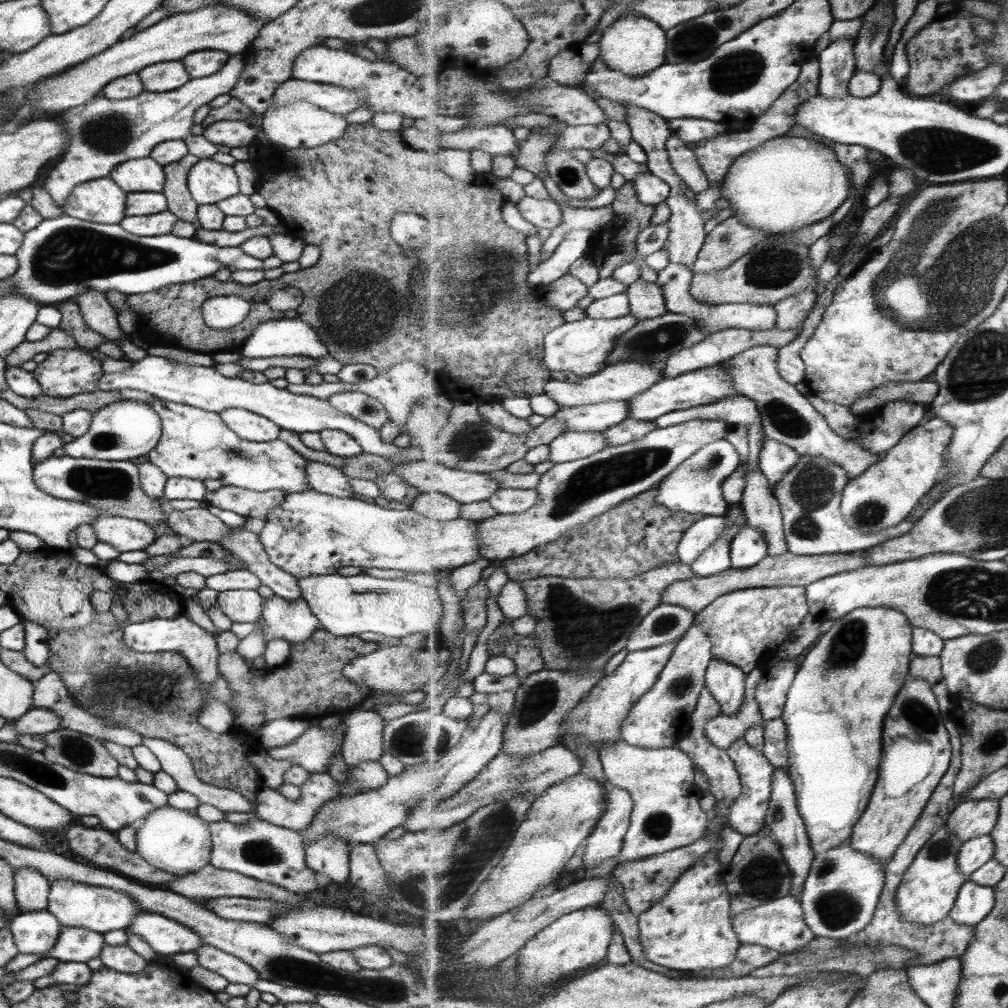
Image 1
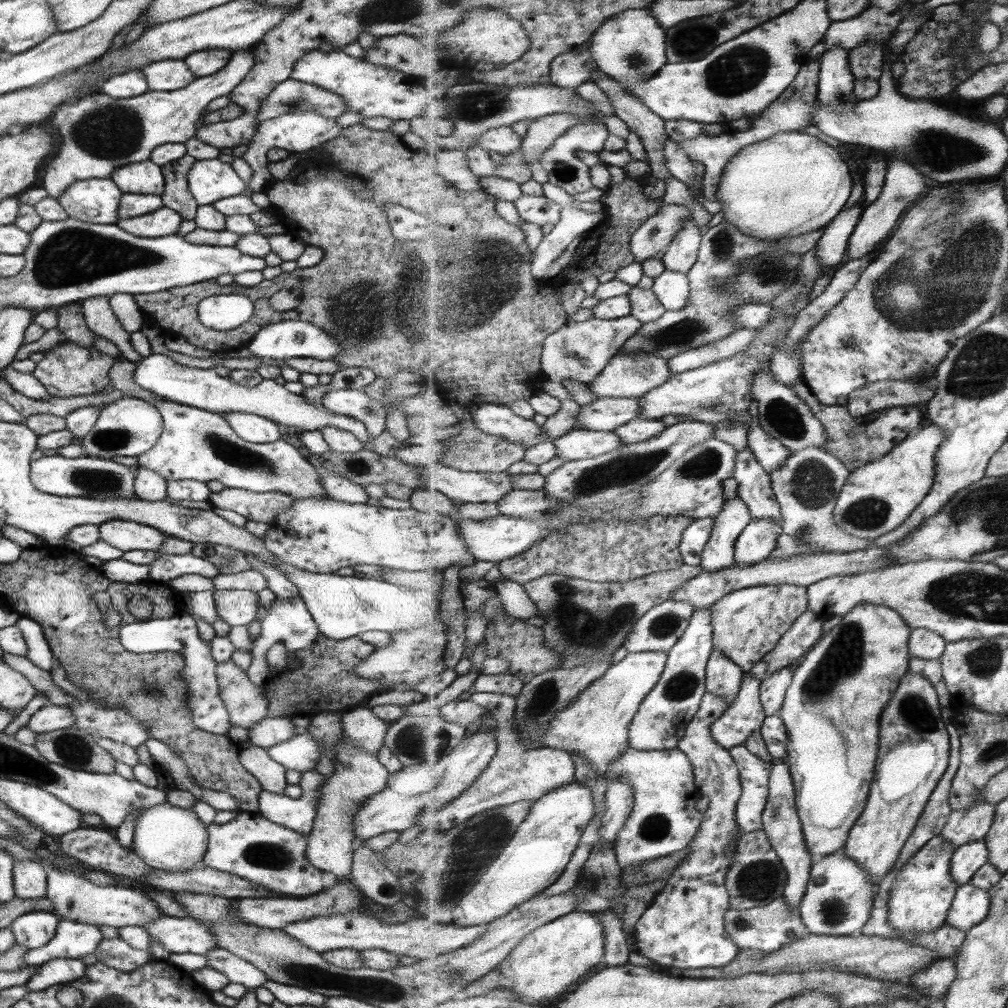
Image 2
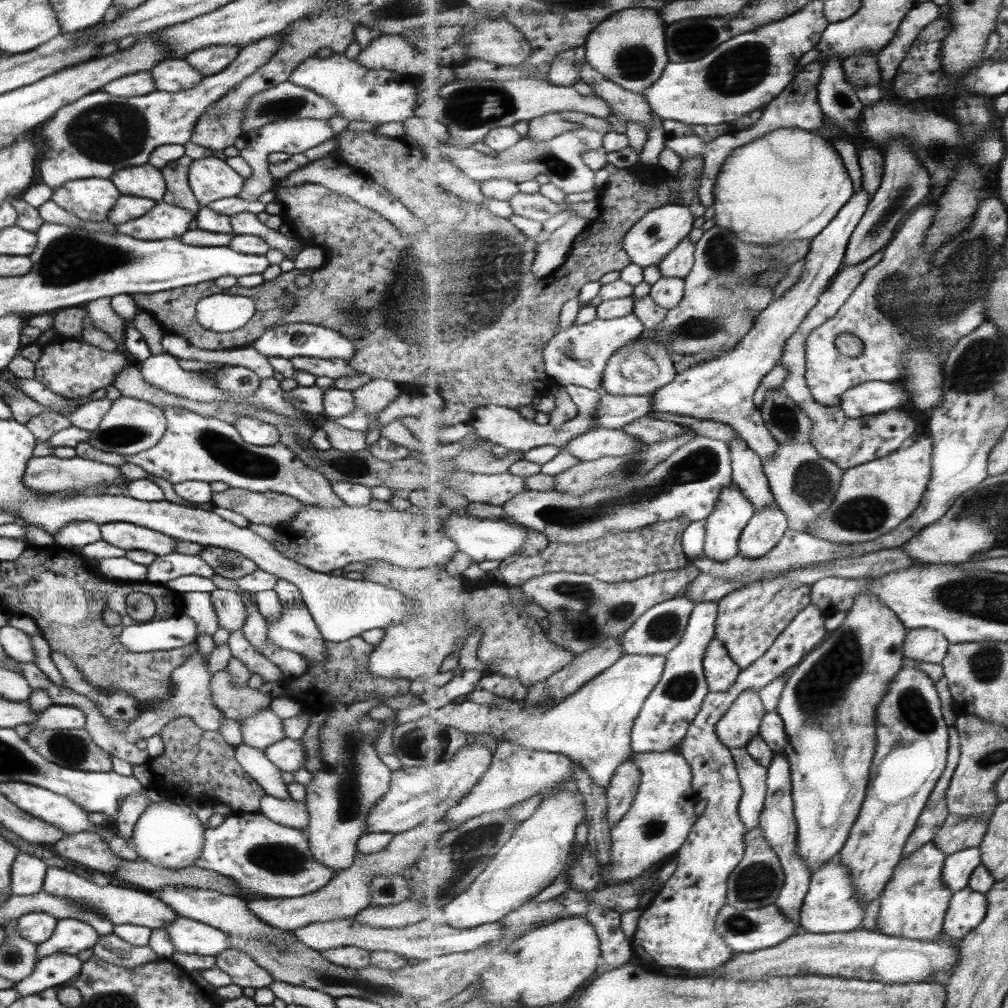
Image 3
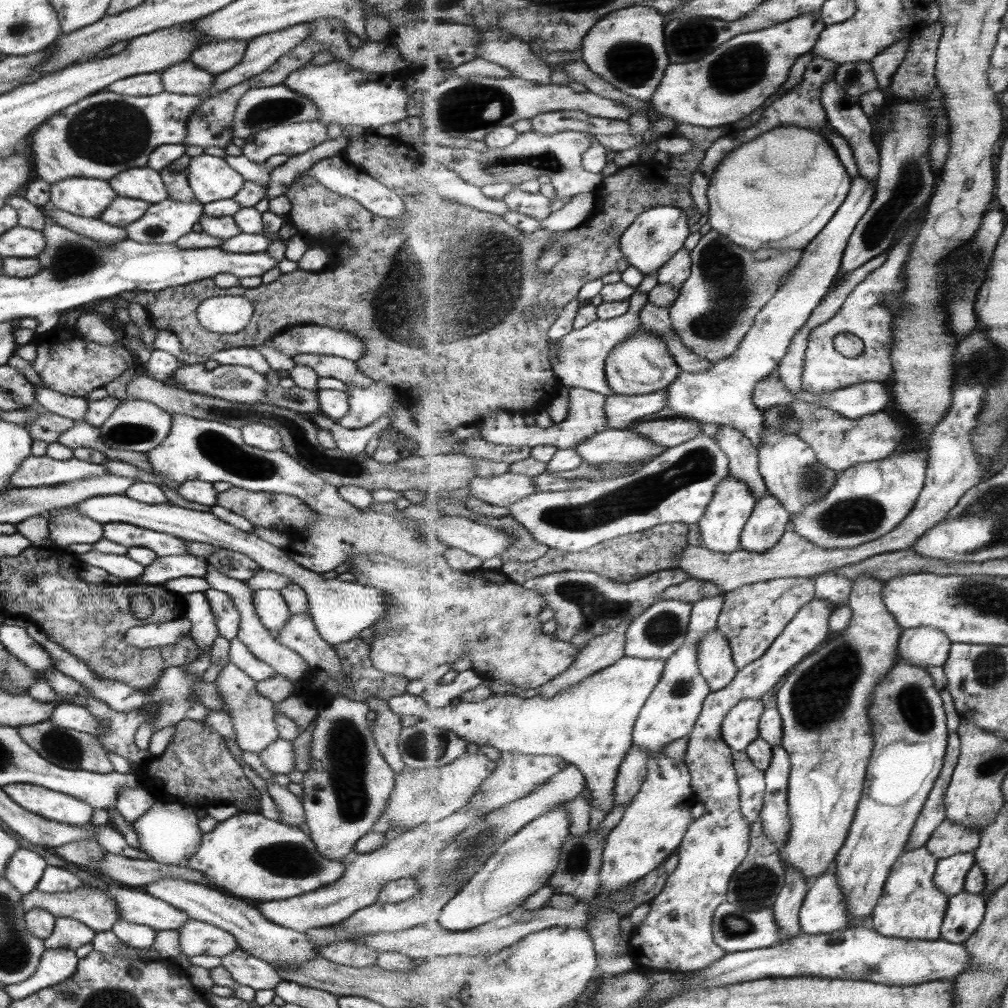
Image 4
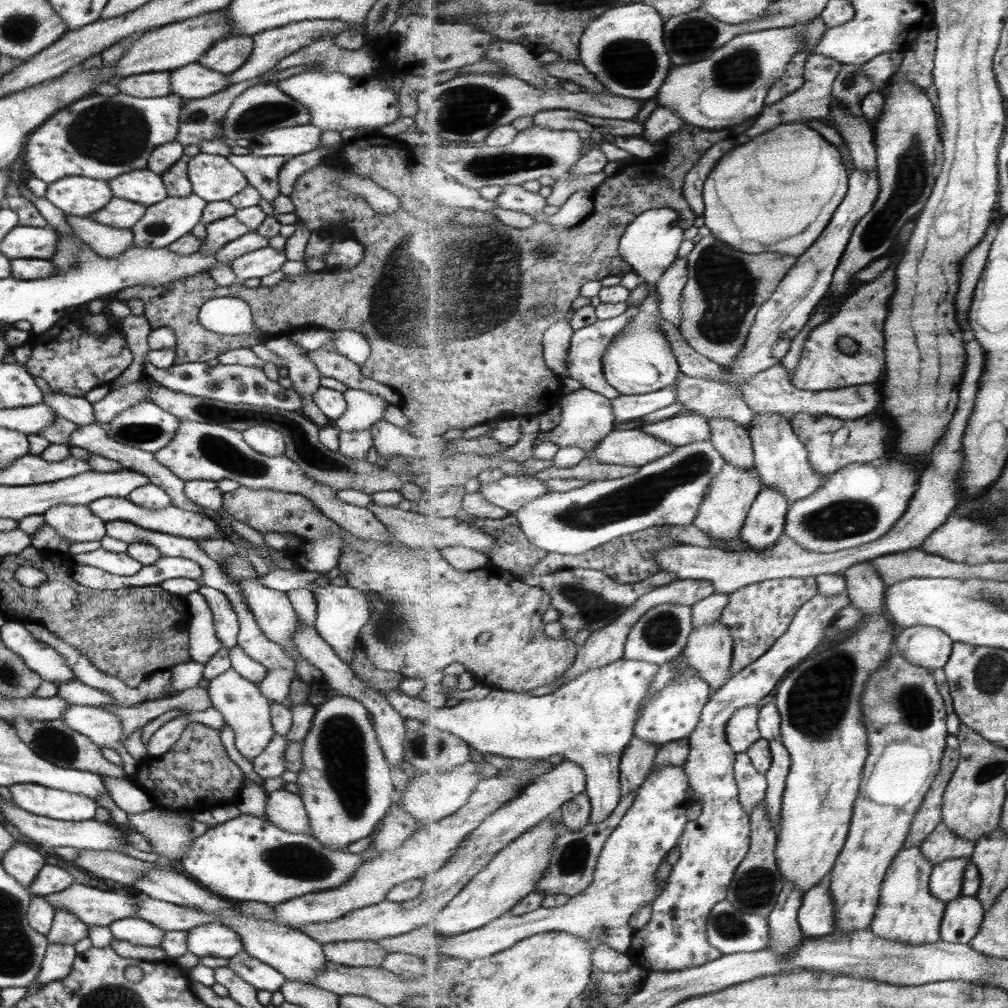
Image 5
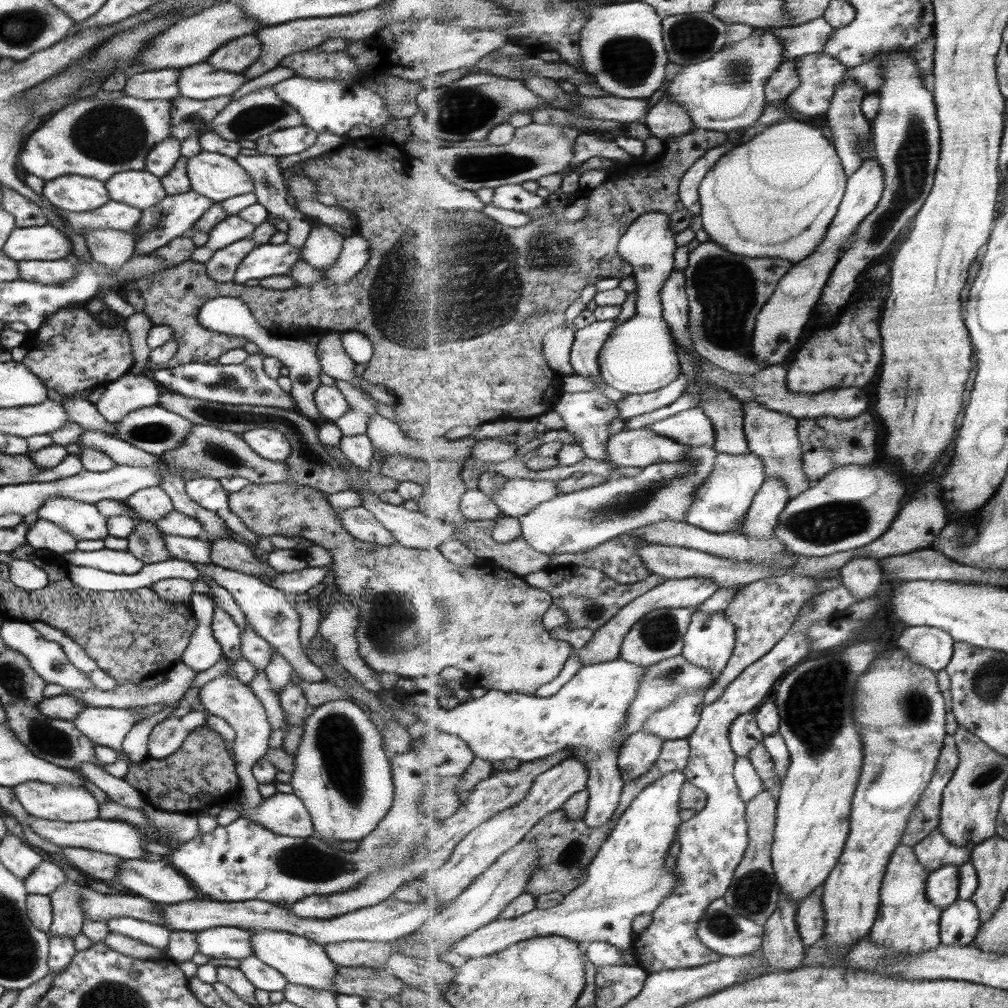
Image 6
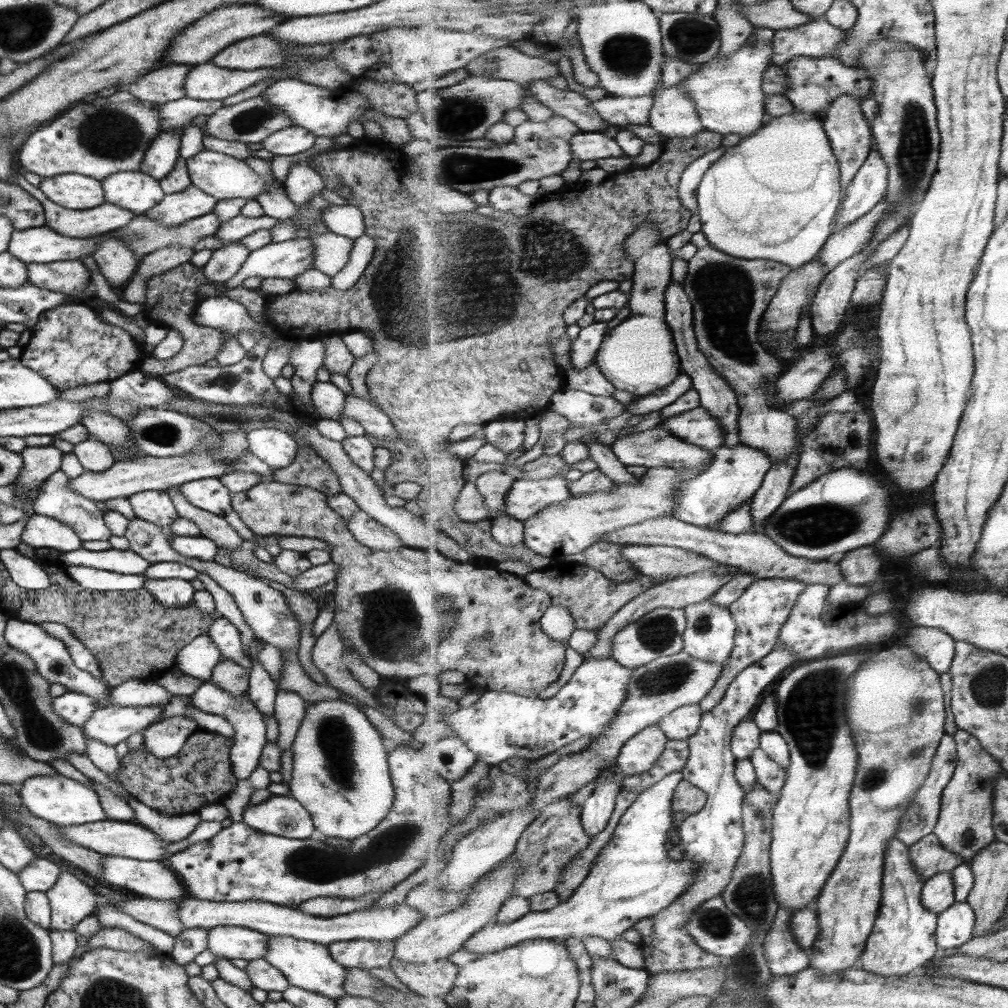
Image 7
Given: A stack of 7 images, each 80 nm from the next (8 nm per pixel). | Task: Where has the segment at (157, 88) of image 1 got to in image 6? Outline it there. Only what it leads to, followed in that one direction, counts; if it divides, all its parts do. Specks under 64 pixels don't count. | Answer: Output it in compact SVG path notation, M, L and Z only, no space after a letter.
M205 62L180 68L177 84L182 97L191 100L209 100L233 94L245 84L245 81L246 76L243 73L214 69Z

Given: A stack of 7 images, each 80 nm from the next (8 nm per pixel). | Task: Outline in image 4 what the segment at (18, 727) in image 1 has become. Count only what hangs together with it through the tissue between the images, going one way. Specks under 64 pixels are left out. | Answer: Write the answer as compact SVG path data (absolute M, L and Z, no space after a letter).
M59 703L48 718L49 722L61 729L84 732L95 736L100 728L100 720L83 706L73 703Z

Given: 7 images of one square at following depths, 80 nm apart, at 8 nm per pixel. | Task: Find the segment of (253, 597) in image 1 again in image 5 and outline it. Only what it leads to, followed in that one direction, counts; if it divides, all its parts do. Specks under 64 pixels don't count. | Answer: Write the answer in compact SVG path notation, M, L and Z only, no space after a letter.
M199 584L197 591L204 596L210 608L217 640L227 649L227 652L231 651L236 646L238 621L230 602L222 592L214 588Z

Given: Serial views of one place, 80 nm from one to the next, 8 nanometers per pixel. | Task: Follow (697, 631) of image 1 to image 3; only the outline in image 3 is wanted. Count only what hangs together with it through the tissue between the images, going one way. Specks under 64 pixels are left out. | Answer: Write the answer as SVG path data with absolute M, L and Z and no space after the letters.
M715 601L696 603L681 643L666 657L666 668L660 684L645 701L644 708L634 724L634 752L671 751L688 734L691 723L696 719L710 692L704 664L709 644L716 639L718 611L718 603Z

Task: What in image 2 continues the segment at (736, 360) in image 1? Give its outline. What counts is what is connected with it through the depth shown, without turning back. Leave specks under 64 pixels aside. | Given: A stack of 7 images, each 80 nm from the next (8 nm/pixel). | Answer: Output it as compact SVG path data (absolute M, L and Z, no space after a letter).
M770 362L758 370L753 383L755 411L760 417L759 424L765 432L780 440L791 451L805 448L820 448L828 443L825 425L813 414L812 408L792 389L791 385L779 382L772 373Z

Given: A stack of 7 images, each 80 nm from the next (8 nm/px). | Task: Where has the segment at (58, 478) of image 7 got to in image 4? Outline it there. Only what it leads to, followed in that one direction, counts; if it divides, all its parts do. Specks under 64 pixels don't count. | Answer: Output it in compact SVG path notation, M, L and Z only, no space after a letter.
M71 507L59 509L49 517L47 528L48 537L62 548L69 544L93 544L101 540L103 532L102 524Z

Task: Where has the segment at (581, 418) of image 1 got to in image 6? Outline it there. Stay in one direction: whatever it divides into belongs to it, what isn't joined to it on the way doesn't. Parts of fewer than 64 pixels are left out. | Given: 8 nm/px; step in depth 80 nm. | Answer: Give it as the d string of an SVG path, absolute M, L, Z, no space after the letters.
M681 373L677 380L674 380L666 387L656 391L649 391L645 394L632 394L617 402L621 419L625 420L642 414L655 412L659 408L665 408L673 404L683 393L688 390L689 378L685 373Z

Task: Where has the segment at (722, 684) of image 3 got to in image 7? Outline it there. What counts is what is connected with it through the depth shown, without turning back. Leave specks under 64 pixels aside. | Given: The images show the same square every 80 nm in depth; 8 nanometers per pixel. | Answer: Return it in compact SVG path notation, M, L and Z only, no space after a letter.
M713 599L686 606L684 611L687 612L688 618L688 628L684 633L684 651L695 660L725 666L736 648L738 626L732 612L715 604Z

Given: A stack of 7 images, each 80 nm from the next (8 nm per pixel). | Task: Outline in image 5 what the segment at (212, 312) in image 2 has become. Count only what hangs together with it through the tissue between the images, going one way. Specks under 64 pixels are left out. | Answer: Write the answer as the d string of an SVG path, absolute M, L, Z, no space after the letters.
M227 296L205 301L198 310L198 323L209 332L225 336L252 334L256 330L249 305Z

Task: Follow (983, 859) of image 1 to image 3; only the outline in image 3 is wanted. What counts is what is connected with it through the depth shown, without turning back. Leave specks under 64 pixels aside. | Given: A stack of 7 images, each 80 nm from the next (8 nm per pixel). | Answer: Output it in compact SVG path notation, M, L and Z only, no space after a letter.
M980 846L964 848L948 856L944 862L944 883L954 892L969 886L973 872L983 864Z

